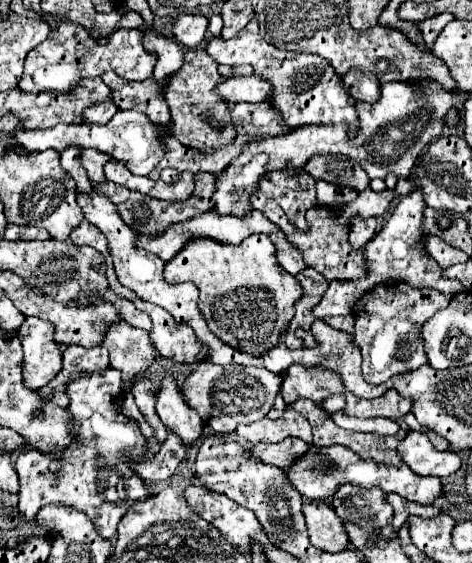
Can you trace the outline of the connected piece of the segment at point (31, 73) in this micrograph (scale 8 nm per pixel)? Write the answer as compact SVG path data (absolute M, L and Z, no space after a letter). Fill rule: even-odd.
M51 23L49 37L39 43L33 51L29 51L25 59L25 71L19 79L19 89L25 93L37 93L37 91L53 91L53 93L65 93L73 91L81 79L87 77L101 77L105 71L115 71L119 77L129 81L143 81L153 75L155 69L155 53L147 53L143 47L143 29L121 29L115 31L107 43L99 43L93 39L85 29L77 27L75 23Z

